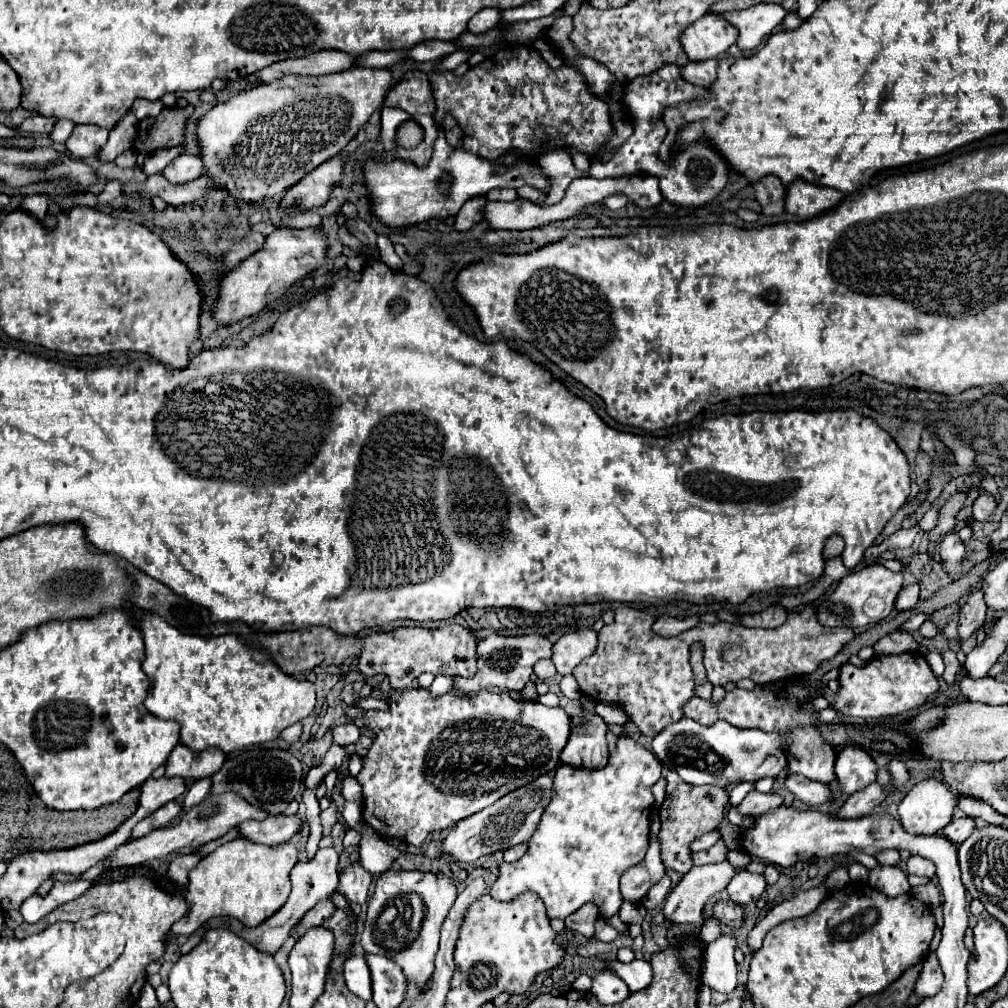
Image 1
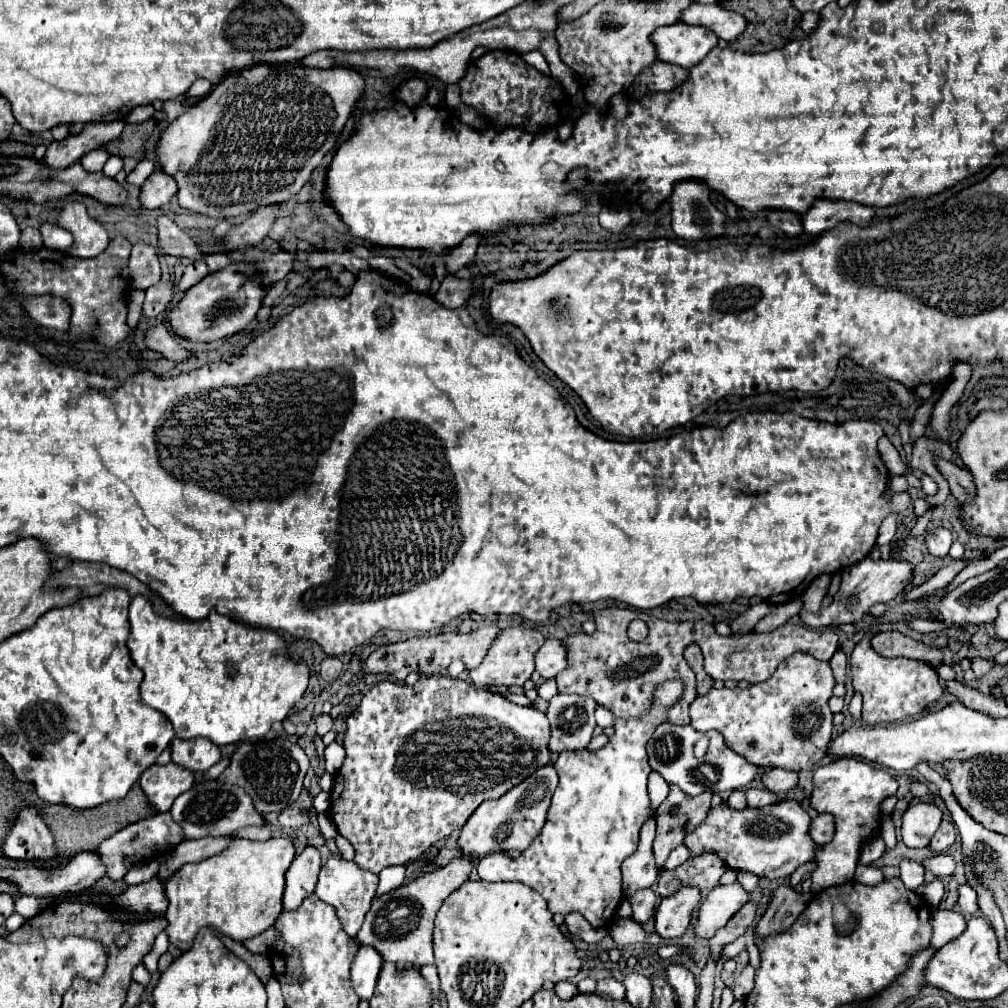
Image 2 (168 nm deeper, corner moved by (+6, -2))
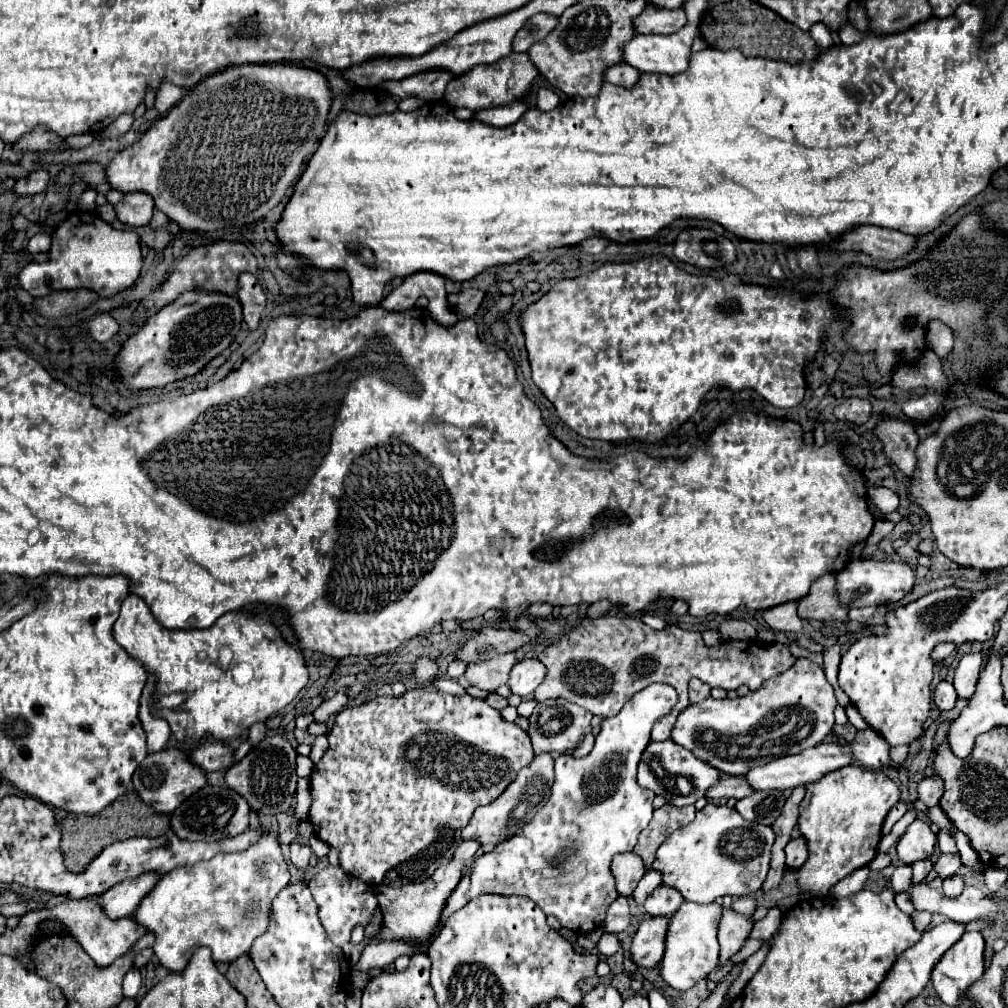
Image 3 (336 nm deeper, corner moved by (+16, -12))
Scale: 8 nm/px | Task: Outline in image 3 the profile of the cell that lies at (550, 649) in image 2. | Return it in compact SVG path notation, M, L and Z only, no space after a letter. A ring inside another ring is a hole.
M522 659L522 661L518 661L512 667L510 679L508 679L508 687L510 687L512 695L520 695L522 699L532 695L534 689L544 679L544 673L546 673L546 669L538 659Z

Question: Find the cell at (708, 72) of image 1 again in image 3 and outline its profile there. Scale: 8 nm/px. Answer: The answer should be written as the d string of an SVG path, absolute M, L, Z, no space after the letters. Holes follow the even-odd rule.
M626 63L610 65L610 67L604 71L604 81L612 83L612 85L632 87L632 85L636 85L636 79L640 79L640 71L638 71L638 69L632 69L632 67L626 65Z

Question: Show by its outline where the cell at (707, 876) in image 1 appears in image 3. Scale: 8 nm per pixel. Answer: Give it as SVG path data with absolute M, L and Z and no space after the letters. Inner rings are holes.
M652 917L652 919L642 921L630 945L630 961L646 969L656 969L658 963L662 961L666 931L668 931L666 917L664 919Z

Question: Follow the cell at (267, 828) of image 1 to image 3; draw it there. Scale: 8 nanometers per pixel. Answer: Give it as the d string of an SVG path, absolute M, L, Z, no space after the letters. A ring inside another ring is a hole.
M146 873L144 877L122 881L106 893L102 893L98 897L98 905L104 911L104 915L112 921L130 917L136 911L136 905L144 899L144 893L148 893L148 889L152 889L152 885L156 885L158 879L160 877L154 877L154 873Z

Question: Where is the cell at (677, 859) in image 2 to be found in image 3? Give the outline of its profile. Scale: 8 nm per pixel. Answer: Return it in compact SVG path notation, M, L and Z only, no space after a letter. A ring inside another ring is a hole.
M650 869L650 871L642 877L642 881L636 885L634 893L632 893L632 899L636 901L636 905L644 905L646 897L648 897L658 885L660 885L660 875Z

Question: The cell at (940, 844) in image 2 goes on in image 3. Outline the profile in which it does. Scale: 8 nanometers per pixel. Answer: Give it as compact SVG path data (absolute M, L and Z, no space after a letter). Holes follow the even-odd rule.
M924 859L924 861L916 861L914 865L912 865L912 883L922 883L924 879L926 879L926 875L930 873L930 869L932 869L932 861L930 859Z

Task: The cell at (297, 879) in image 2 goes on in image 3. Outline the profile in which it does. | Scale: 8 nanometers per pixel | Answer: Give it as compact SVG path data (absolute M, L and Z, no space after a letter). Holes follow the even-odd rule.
M292 841L292 843L290 843L290 861L292 861L298 869L306 869L306 867L308 867L310 855L312 855L312 849L310 849L306 843L298 843L298 841Z

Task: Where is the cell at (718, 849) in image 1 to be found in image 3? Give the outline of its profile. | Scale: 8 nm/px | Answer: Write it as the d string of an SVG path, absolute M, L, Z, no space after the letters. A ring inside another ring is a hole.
M660 885L652 891L652 895L646 899L644 909L652 917L672 917L672 913L684 903L684 899L676 893L676 889L666 889L666 885Z

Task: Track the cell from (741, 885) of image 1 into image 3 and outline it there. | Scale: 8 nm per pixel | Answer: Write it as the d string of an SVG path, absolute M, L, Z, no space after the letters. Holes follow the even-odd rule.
M682 903L674 917L670 919L666 931L666 951L660 963L660 977L676 991L686 991L704 979L718 965L718 923L722 917L722 907L718 903L696 905Z

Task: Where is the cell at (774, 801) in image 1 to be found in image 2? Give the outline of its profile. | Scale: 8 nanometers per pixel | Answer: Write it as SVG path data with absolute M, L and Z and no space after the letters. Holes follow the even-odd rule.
M748 789L746 791L746 799L748 799L748 807L762 807L762 805L770 805L776 801L782 801L786 797L786 793L774 795L766 789Z

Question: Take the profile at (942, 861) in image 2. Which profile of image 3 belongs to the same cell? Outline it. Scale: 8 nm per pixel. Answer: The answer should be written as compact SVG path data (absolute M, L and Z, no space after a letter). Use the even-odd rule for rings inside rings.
M944 853L938 859L938 863L934 865L934 869L938 871L938 877L942 877L942 879L954 875L960 867L962 867L962 863L960 863L960 855L958 853Z

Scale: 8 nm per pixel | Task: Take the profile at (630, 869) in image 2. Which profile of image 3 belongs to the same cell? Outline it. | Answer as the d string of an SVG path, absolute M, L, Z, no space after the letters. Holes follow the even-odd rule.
M620 853L612 861L612 873L616 879L616 889L622 897L630 897L638 881L646 873L644 861L636 853Z

